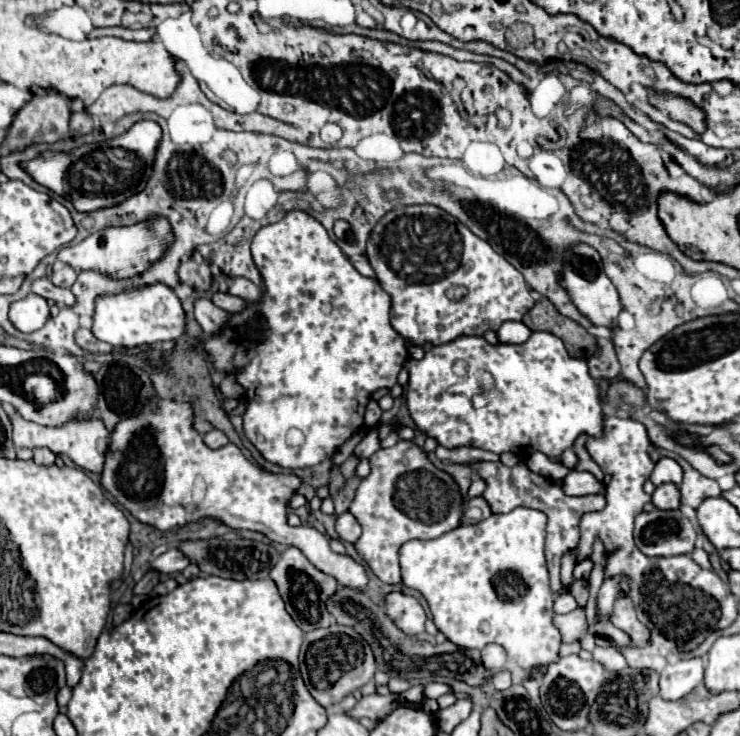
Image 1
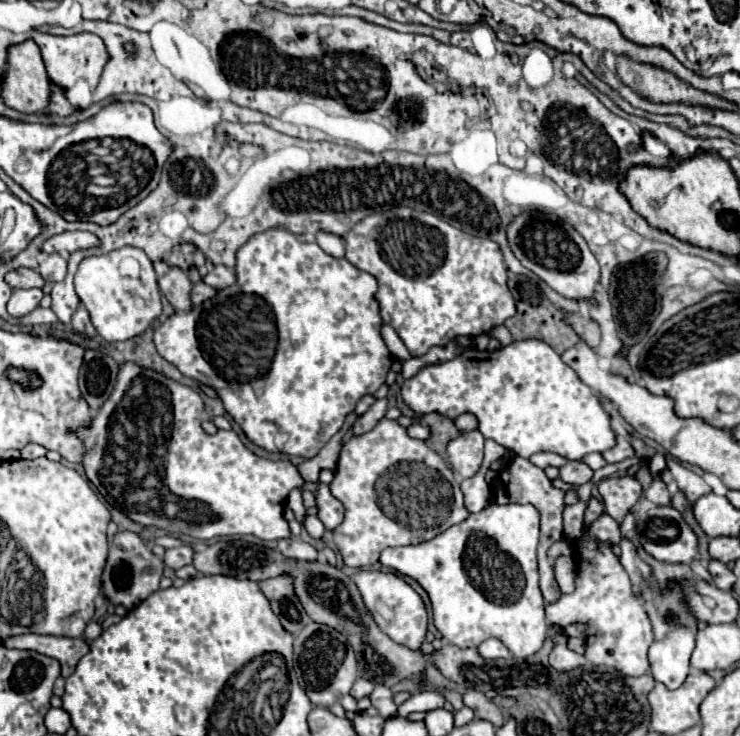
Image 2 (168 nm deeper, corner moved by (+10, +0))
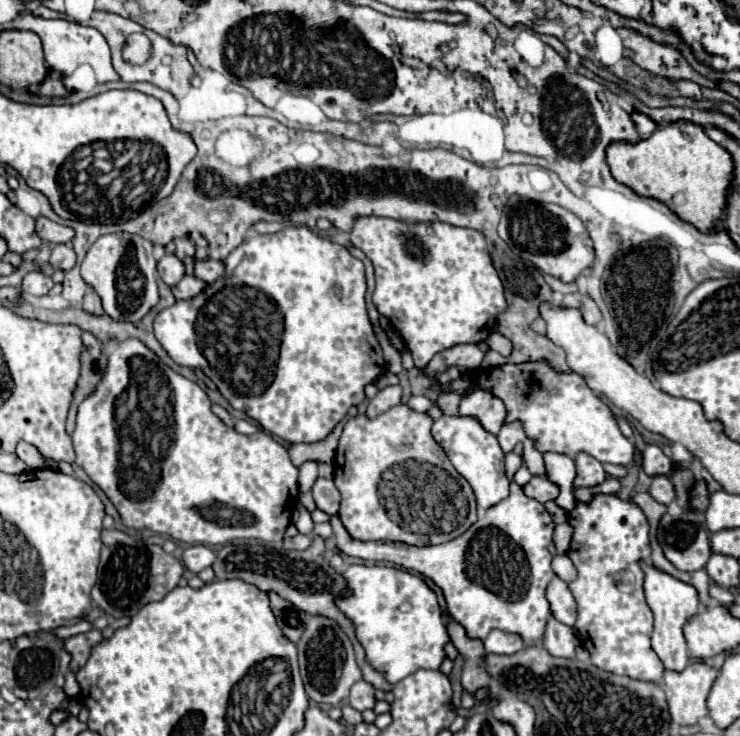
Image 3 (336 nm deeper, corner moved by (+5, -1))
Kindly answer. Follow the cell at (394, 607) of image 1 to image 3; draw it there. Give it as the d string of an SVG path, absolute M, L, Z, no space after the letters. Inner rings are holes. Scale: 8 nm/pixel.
M355 564L355 566L349 566L343 574L349 582L351 594L345 596L343 600L337 600L337 606L341 606L343 614L353 620L355 634L359 642L365 646L369 664L377 670L383 670L391 684L397 684L399 680L403 680L405 676L421 668L437 670L441 660L445 658L443 646L445 642L449 642L449 634L447 634L447 628L443 626L441 610L439 610L433 590L429 590L429 586L419 576L401 568L391 568L391 566Z

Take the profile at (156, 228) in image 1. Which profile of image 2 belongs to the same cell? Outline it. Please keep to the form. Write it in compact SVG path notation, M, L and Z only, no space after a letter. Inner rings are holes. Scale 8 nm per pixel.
M66 231L66 233L60 233L60 235L46 239L44 245L42 245L42 251L66 255L66 253L86 249L86 247L92 247L92 245L98 245L98 243L100 243L98 237L88 233L88 231Z

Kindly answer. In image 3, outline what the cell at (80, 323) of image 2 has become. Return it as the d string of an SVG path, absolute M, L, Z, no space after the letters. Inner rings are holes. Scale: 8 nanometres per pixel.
M89 290L85 294L85 300L83 300L83 310L91 316L103 316L103 308L101 308L101 300L97 298L97 294L93 294L93 290Z

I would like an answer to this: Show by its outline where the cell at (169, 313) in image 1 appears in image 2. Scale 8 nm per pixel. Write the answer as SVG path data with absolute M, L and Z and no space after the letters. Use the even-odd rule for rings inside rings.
M120 247L112 253L84 257L78 265L74 285L80 301L90 311L96 331L110 343L126 341L144 333L146 327L162 313L152 261L136 247Z

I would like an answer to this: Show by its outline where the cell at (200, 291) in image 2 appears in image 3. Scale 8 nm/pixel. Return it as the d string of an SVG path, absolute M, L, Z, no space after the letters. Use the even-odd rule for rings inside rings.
M185 276L177 286L173 286L173 294L177 300L191 300L191 298L199 296L205 288L207 288L207 284L201 282L199 278Z

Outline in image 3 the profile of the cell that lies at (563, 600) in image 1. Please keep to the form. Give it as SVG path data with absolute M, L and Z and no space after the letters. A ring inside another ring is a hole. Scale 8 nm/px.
M595 496L591 504L577 504L575 510L569 512L569 524L573 526L573 538L569 548L569 558L577 566L577 578L569 584L569 590L577 602L577 622L575 630L581 636L583 646L591 654L591 662L609 670L611 674L629 676L647 682L659 682L663 676L663 666L657 654L653 652L649 638L653 632L653 612L645 602L643 590L643 570L637 564L641 558L651 554L649 548L649 524L643 512L629 500L619 500L617 496Z

